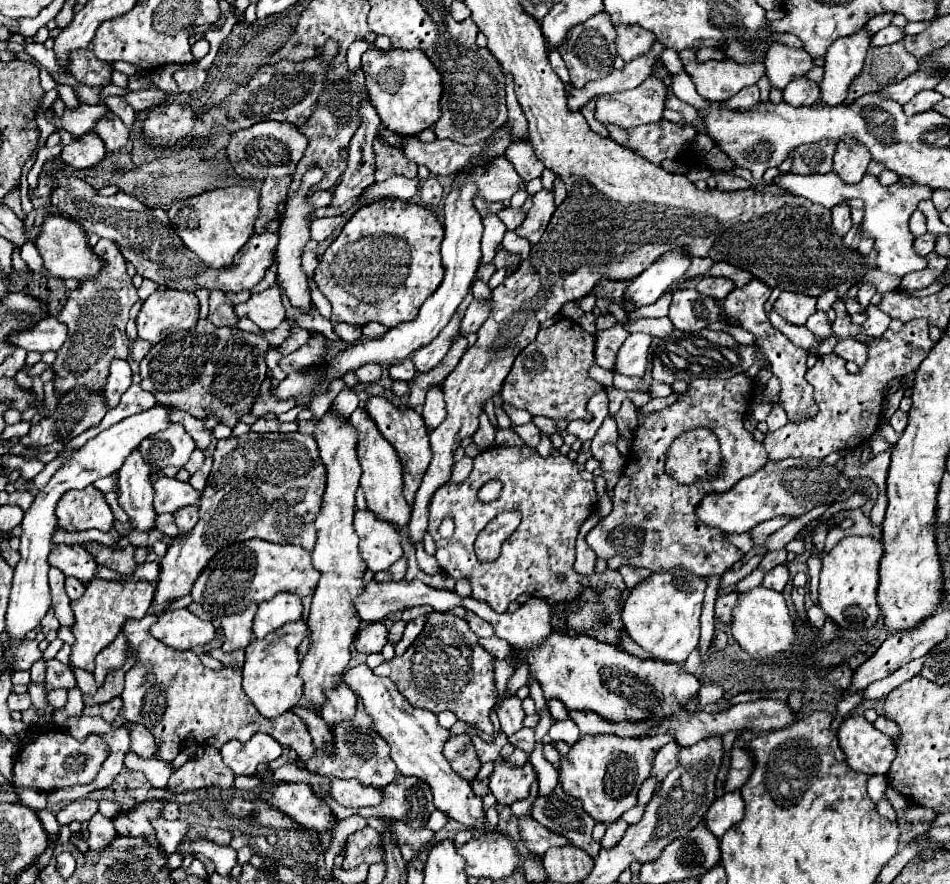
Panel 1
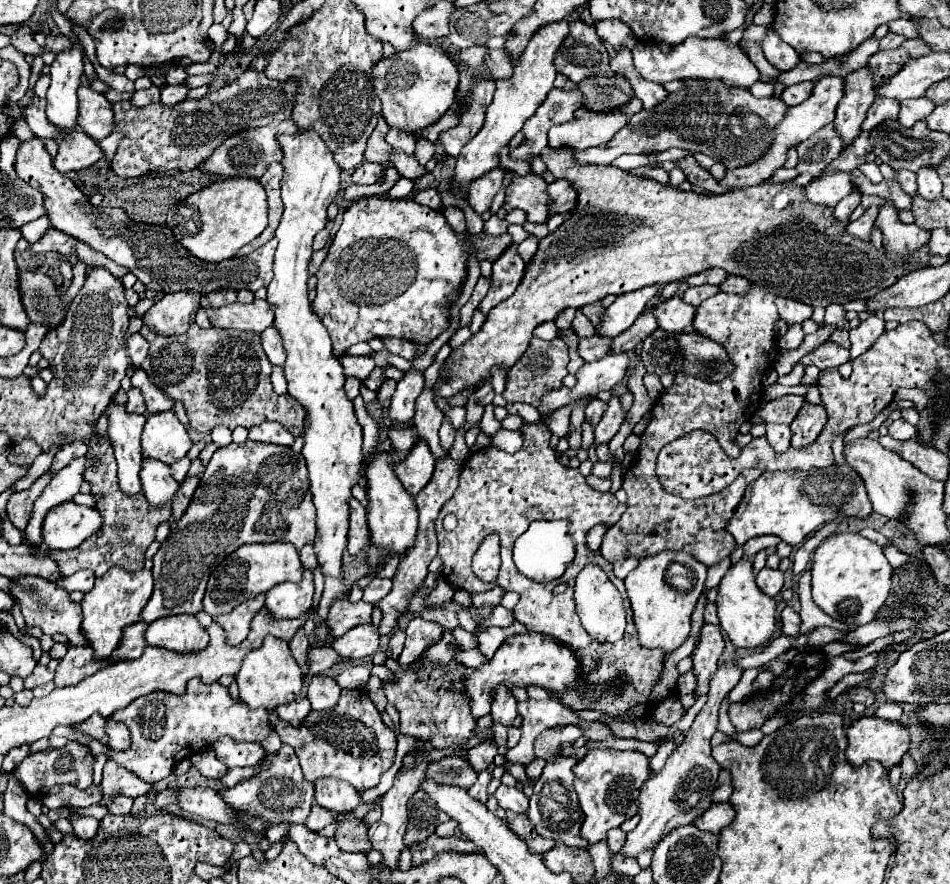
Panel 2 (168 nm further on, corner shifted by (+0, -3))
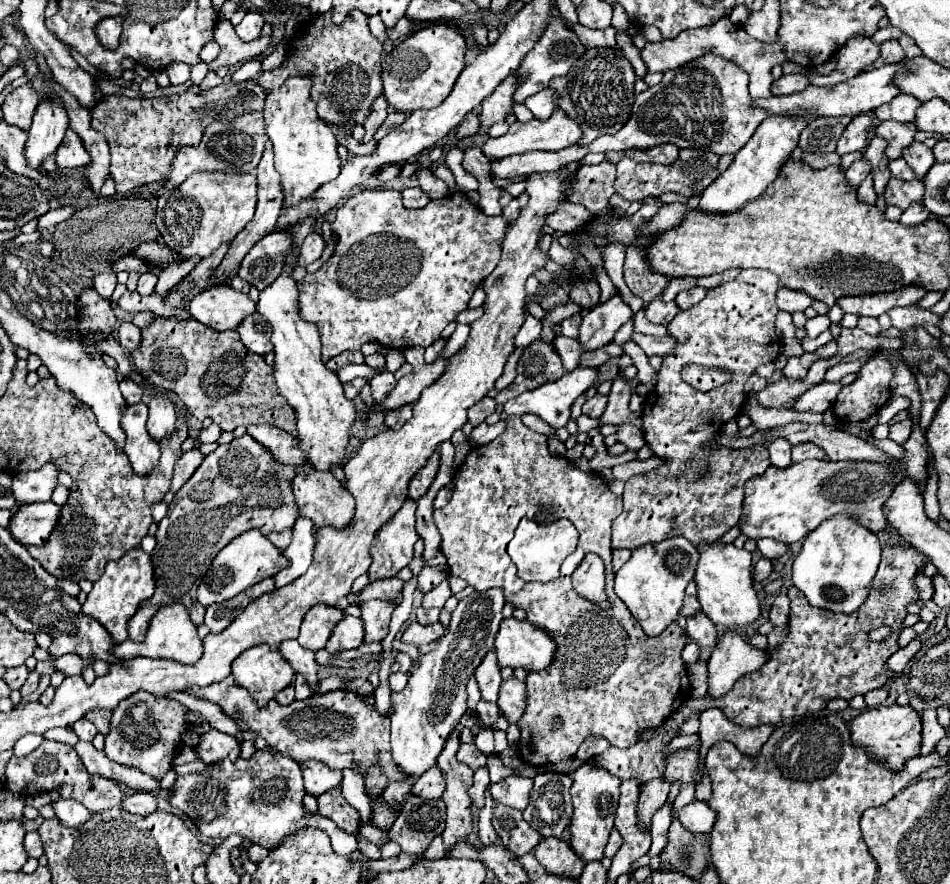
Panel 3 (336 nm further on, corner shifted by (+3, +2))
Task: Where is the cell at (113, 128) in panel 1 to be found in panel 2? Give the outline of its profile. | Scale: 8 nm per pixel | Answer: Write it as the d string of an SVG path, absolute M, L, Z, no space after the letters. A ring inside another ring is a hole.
M85 84L79 86L77 94L79 94L79 118L77 118L77 124L93 140L103 140L113 130L111 102L103 94L97 94L95 90L91 90Z

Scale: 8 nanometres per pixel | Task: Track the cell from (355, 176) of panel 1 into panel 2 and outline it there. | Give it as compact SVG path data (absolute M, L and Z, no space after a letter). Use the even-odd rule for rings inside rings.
M363 162L355 172L353 172L353 182L359 182L359 184L375 184L381 176L383 176L385 168L381 164L369 164L369 162Z

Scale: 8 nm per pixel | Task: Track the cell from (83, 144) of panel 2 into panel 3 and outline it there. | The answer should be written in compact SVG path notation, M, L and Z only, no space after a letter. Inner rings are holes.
M68 129L64 141L56 151L56 165L62 169L62 167L82 167L88 163L90 163L90 153L84 149L78 133Z

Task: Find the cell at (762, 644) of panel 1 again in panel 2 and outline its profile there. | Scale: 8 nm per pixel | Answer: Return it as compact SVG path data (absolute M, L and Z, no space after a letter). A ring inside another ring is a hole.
M741 558L721 578L721 582L717 586L715 606L717 606L721 630L729 636L729 640L737 648L757 650L769 642L769 638L775 630L775 600L757 588L755 574L753 574L753 562L749 558Z

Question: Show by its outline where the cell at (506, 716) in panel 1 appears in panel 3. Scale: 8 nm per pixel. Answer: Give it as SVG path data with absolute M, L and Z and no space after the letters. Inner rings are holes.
M490 651L484 657L484 661L478 665L476 681L480 685L482 699L486 699L490 703L496 703L498 701L498 693L500 693L500 685L502 685L502 677L500 677L500 667L496 665L494 651Z

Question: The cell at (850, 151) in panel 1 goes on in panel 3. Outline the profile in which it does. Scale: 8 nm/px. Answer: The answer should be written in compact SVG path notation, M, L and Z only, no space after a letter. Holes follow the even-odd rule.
M854 37L844 47L840 47L836 57L836 69L830 75L814 75L812 71L806 71L808 79L814 79L820 87L834 87L836 83L844 83L862 71L870 67L880 55L880 47L870 37Z

